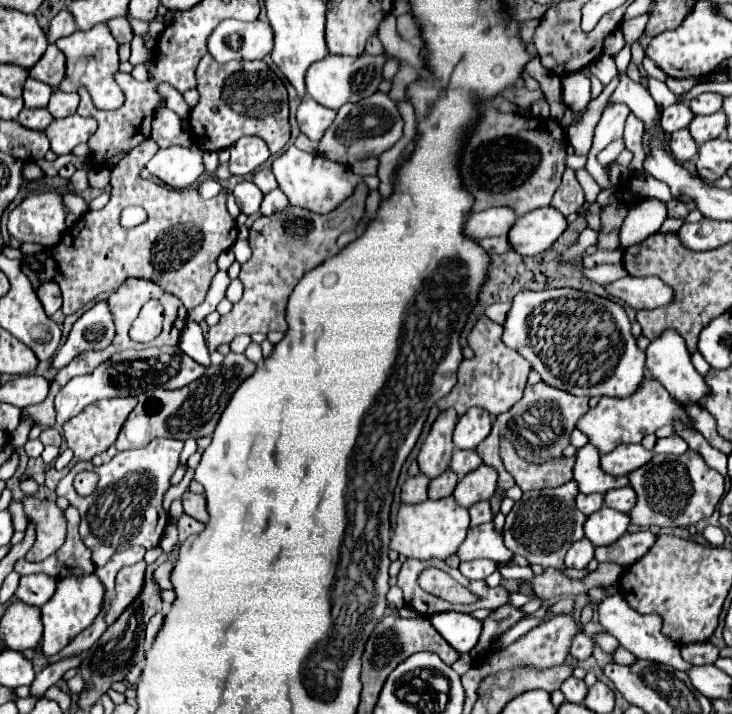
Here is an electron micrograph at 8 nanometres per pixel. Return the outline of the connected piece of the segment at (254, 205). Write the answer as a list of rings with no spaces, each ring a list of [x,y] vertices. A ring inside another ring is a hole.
[[[240,181],[240,183],[236,183],[232,193],[234,193],[236,203],[238,203],[242,213],[246,213],[246,215],[258,213],[264,195],[262,195],[262,191],[252,181]]]

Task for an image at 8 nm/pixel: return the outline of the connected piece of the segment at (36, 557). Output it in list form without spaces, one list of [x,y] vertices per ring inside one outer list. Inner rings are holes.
[[[36,497],[24,499],[26,517],[36,523],[36,543],[28,551],[28,561],[44,561],[46,557],[54,555],[66,539],[66,519],[64,511],[58,509],[56,503]]]

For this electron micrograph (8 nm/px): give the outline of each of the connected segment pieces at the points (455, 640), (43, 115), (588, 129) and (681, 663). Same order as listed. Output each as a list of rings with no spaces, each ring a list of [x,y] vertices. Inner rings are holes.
[[[440,613],[432,615],[430,621],[458,653],[470,653],[482,633],[482,621],[468,613]]]
[[[22,109],[18,115],[18,123],[34,131],[44,131],[52,121],[54,117],[46,109]]]
[[[619,73],[603,88],[601,94],[590,101],[587,111],[578,125],[571,125],[566,129],[567,141],[576,155],[586,155],[590,151],[590,145],[594,136],[594,130],[605,110],[608,100],[619,83]]]
[[[612,595],[608,599],[604,599],[598,605],[598,615],[600,615],[600,623],[602,627],[614,635],[618,639],[618,643],[630,651],[632,655],[636,655],[638,659],[648,659],[648,661],[656,661],[662,665],[670,665],[678,671],[690,671],[692,663],[684,661],[680,655],[680,647],[678,643],[672,643],[664,633],[662,633],[662,621],[658,615],[642,615],[636,609],[632,609],[626,599],[622,595]]]

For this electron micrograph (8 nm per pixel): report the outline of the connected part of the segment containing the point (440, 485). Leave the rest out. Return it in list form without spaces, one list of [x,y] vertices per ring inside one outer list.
[[[444,471],[442,475],[438,475],[436,479],[430,481],[430,487],[428,487],[428,499],[442,499],[442,497],[452,495],[456,483],[458,483],[456,473],[454,473],[454,471]]]

